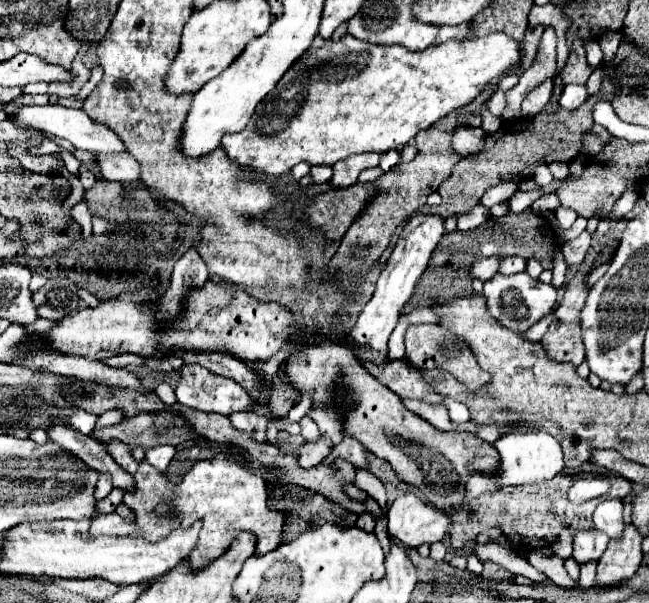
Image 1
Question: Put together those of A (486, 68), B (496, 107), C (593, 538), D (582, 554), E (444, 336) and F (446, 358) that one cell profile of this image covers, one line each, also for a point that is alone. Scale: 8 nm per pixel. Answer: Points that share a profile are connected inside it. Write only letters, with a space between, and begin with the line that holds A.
A
B
C D
E F

